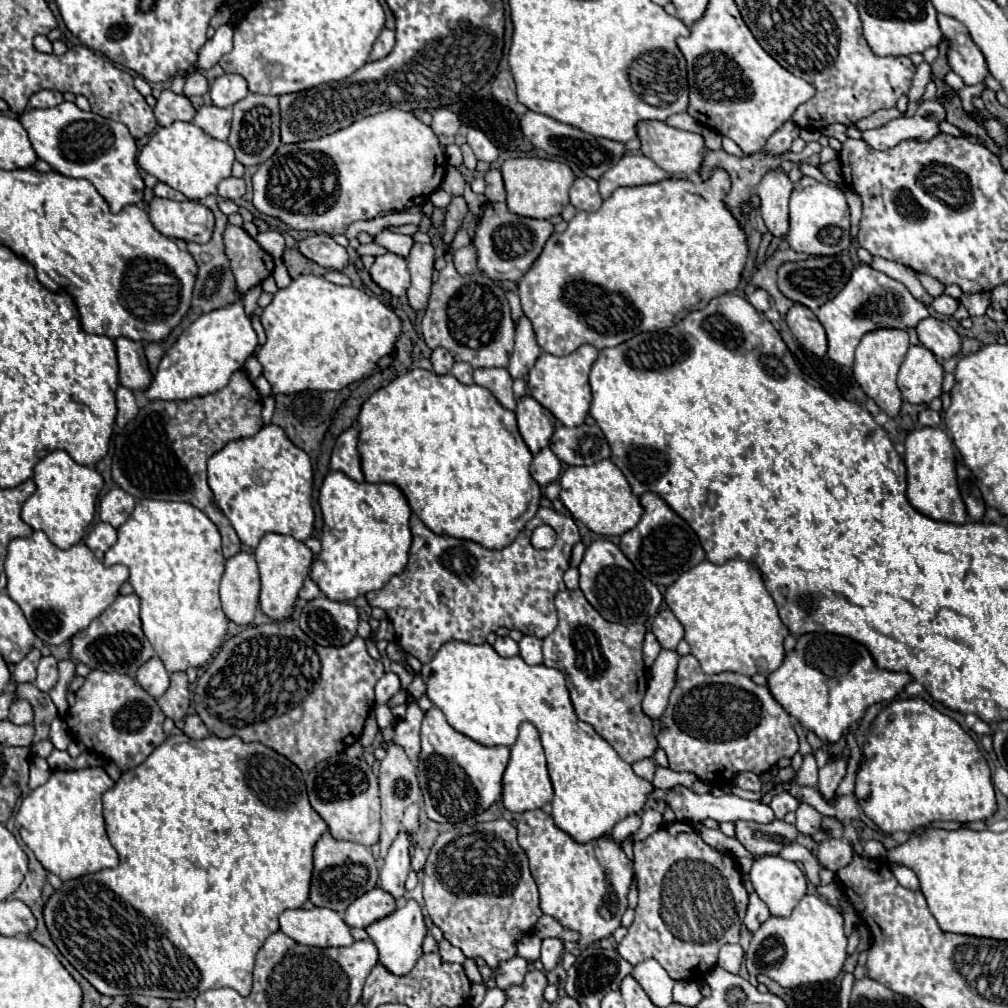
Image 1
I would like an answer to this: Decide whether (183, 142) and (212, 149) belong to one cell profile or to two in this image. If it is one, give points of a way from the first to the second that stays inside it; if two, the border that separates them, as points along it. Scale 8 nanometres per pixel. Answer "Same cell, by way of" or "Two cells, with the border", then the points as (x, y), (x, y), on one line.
Same cell, by way of (196, 157)

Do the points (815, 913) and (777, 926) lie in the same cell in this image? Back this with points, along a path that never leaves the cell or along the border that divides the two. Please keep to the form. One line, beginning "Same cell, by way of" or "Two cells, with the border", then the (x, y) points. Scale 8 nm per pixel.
Same cell, by way of (796, 923)

